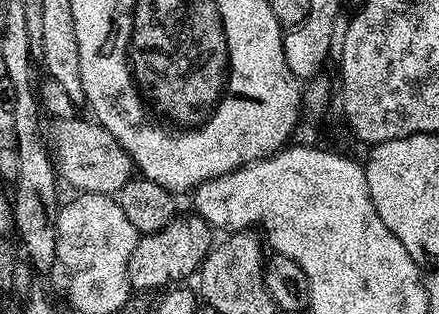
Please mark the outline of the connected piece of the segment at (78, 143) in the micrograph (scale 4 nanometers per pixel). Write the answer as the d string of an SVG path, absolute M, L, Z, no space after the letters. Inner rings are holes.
M82 116L59 120L54 125L55 135L51 142L49 138L49 146L58 177L62 181L64 178L75 192L118 195L119 189L133 176L133 163L119 141L98 122L86 122Z

